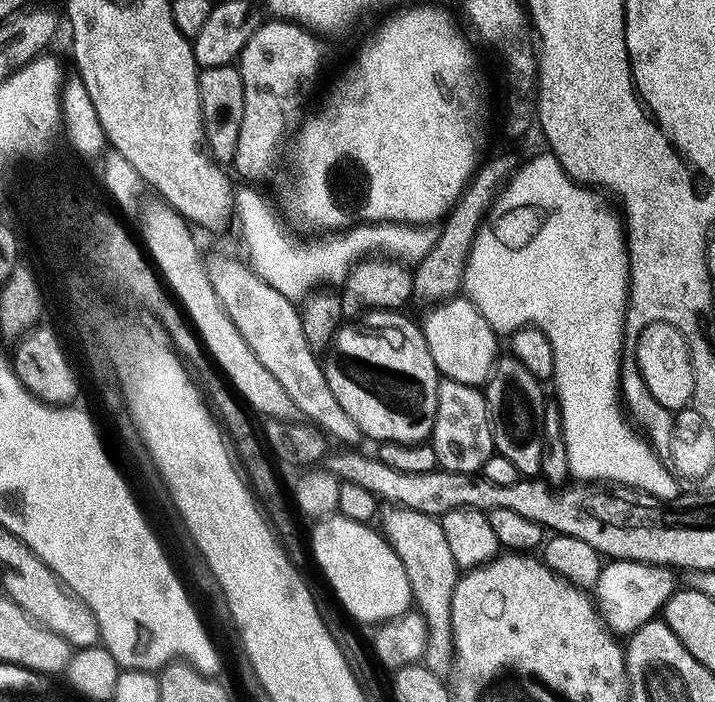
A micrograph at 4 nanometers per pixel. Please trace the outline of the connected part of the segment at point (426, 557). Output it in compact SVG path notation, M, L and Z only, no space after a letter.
M388 506L385 509L385 512L384 509L382 512L382 520L384 516L382 535L398 554L406 570L406 578L410 578L415 611L425 620L428 631L423 663L437 674L444 674L444 671L447 673L453 662L450 602L458 579L454 554L450 554L450 545L446 543L446 534L442 534L442 526L437 517L399 506Z

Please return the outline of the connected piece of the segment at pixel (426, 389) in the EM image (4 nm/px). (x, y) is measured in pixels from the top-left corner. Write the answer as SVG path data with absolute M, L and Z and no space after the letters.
M373 310L365 312L351 322L341 323L322 360L324 377L338 398L338 406L354 418L361 433L375 442L399 444L423 444L432 435L438 406L438 386L441 375L434 358L430 358L430 346L426 346L424 329L400 310Z

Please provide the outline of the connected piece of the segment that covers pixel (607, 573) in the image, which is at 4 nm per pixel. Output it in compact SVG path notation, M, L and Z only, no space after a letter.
M608 560L603 565L594 585L594 603L597 612L600 613L604 627L609 632L620 638L627 638L651 620L657 619L661 615L664 603L677 591L677 573L671 567L663 564L643 564L633 560Z

